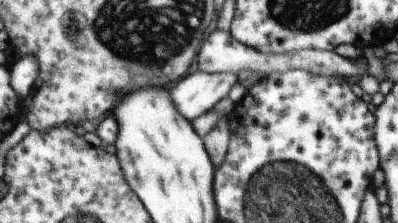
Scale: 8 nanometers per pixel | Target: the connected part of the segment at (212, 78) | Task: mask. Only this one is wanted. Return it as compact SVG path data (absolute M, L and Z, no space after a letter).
M197 70L171 87L170 94L188 120L198 119L214 108L236 84L237 73L205 73Z

